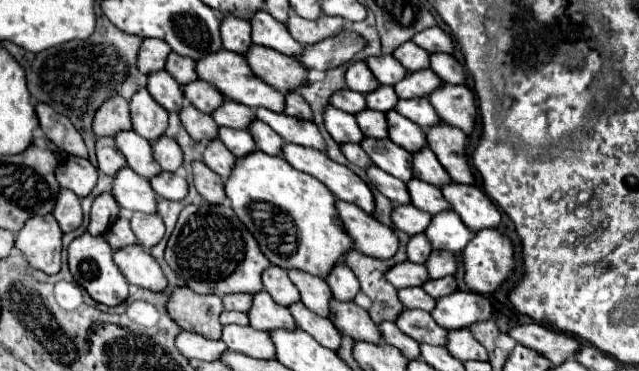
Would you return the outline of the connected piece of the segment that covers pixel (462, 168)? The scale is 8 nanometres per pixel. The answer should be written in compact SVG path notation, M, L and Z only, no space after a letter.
M439 121L425 131L425 137L429 149L437 155L439 163L445 167L455 183L475 183L465 155L467 135L459 127Z

